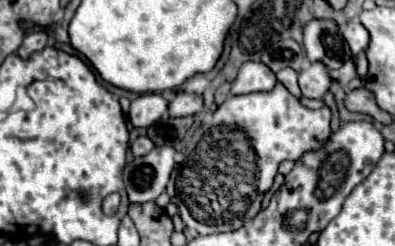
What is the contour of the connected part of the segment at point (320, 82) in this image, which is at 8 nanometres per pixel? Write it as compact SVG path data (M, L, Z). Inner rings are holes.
M312 62L298 76L298 84L304 98L322 98L328 92L330 82L332 78L328 74L328 68L322 62Z

